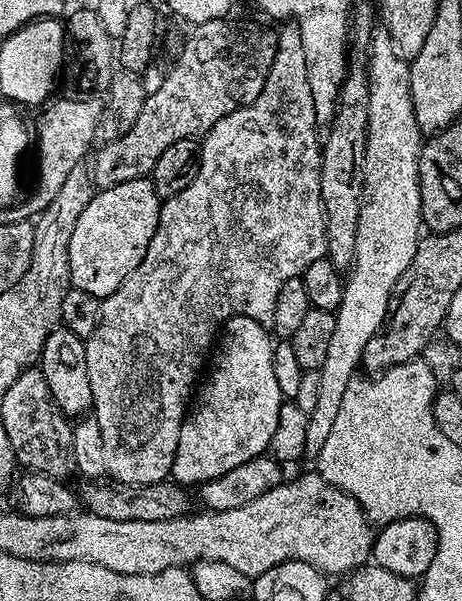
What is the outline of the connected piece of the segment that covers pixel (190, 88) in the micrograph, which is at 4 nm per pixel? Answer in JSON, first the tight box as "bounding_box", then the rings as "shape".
{"bounding_box":[92,16,275,190],"shape":[[[227,16],[197,23],[191,29],[194,31],[187,36],[174,67],[165,71],[163,84],[156,92],[147,94],[144,109],[136,119],[136,124],[132,124],[132,128],[128,128],[120,140],[103,142],[97,147],[99,150],[92,165],[92,181],[98,190],[124,184],[124,180],[147,177],[153,171],[156,160],[160,160],[164,148],[176,144],[176,140],[181,138],[205,136],[215,124],[224,120],[224,116],[228,116],[228,112],[236,112],[236,108],[252,104],[252,100],[260,96],[264,80],[268,80],[268,72],[272,68],[275,35],[254,22],[233,22],[232,19]]]}

